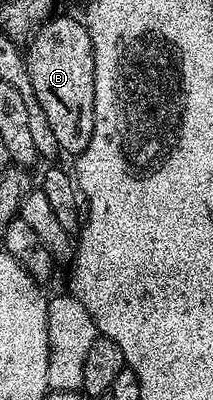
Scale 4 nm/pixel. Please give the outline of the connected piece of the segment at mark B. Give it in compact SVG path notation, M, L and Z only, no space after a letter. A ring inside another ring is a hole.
M58 16L48 21L31 38L30 49L27 47L24 55L26 69L32 78L32 90L36 90L36 98L44 109L44 118L48 118L48 126L52 126L52 134L56 134L59 149L71 154L84 151L88 142L92 142L94 129L94 51L85 23L81 19L73 20L70 16Z

